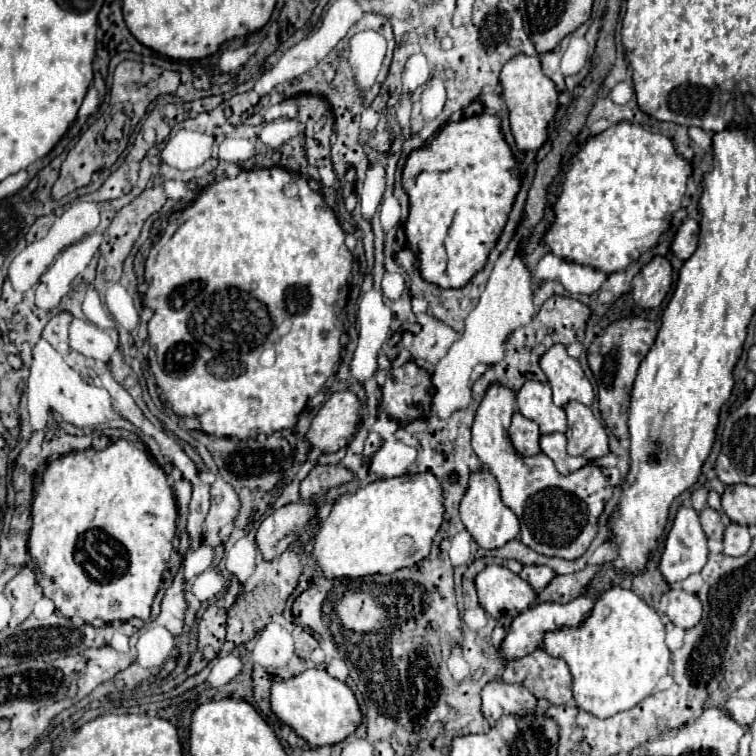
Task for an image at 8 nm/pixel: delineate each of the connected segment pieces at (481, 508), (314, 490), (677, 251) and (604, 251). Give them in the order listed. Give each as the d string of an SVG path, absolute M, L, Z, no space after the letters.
M489 470L471 472L467 492L465 492L465 496L463 496L461 504L459 504L459 514L461 514L461 522L465 524L467 532L473 536L473 540L481 548L489 548L489 550L491 548L501 548L509 540L515 540L519 536L519 520L503 504L501 496L499 496L499 484L497 484L495 476Z
M329 464L329 466L313 466L313 470L307 474L307 478L301 482L301 500L309 500L315 494L321 494L333 486L341 486L345 482L351 482L353 474L343 468L341 464Z
M687 218L675 232L671 250L679 260L687 260L695 252L697 242L699 242L699 224L695 218Z
M613 124L605 132L589 138L571 158L561 194L553 204L555 218L543 234L543 242L565 262L593 266L605 274L625 270L629 260L637 260L643 252L651 250L671 226L671 216L681 206L689 174L691 164L677 154L671 138L649 132L639 124Z

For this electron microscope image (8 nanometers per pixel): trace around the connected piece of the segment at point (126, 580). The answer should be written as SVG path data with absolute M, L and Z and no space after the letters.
M115 440L113 444L109 444L105 450L95 450L95 448L87 448L83 452L71 452L65 454L53 462L47 464L47 468L43 470L39 484L33 486L33 502L31 502L31 532L29 532L29 542L27 542L27 552L29 556L35 560L35 576L37 576L37 584L43 588L43 594L53 600L55 608L61 614L67 614L67 618L79 616L85 622L93 622L93 620L103 620L103 622L113 622L113 620L129 620L129 618L149 618L151 612L151 604L153 598L157 594L159 582L161 582L161 574L167 566L167 558L173 550L173 538L175 538L175 530L177 530L177 504L175 504L175 496L171 486L167 484L165 472L155 466L151 462L151 458L145 450L133 446L127 440Z

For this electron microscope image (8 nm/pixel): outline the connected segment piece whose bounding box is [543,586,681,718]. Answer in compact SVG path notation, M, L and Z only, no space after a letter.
M611 586L599 598L595 600L595 606L591 608L591 614L577 626L561 626L559 630L547 632L543 638L543 648L547 654L555 658L563 658L569 666L569 672L573 676L573 698L579 708L585 712L597 716L597 718L609 718L617 712L631 710L639 702L643 702L649 694L655 692L660 680L673 672L671 664L671 650L667 646L667 632L671 628L681 628L669 620L667 614L661 612L661 608L649 606L645 600L641 600L633 590L625 590L621 586Z

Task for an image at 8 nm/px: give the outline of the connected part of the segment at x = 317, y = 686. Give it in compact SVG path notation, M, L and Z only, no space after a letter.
M311 668L301 674L295 674L287 680L275 680L271 686L271 710L281 720L295 730L297 736L309 742L309 746L331 746L355 732L361 722L359 704L351 688L329 676L323 668Z

